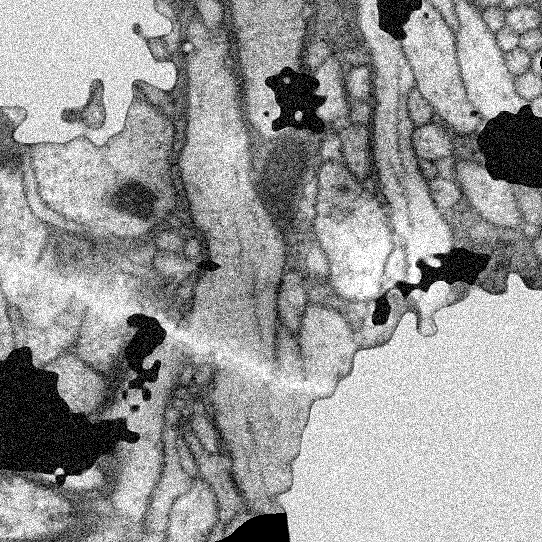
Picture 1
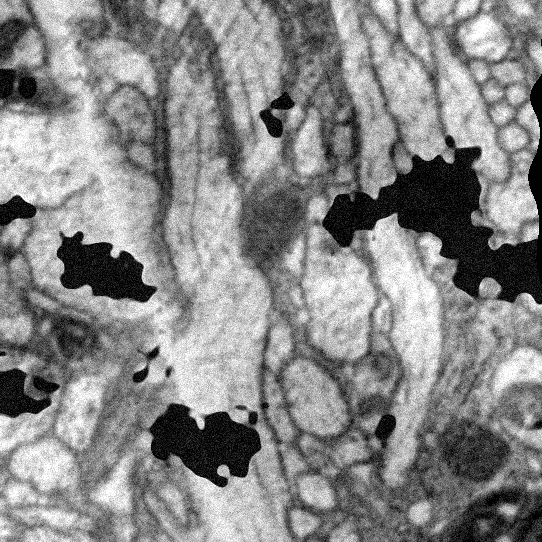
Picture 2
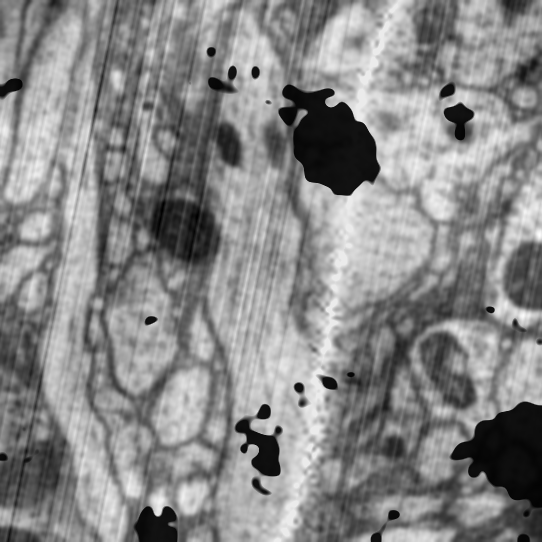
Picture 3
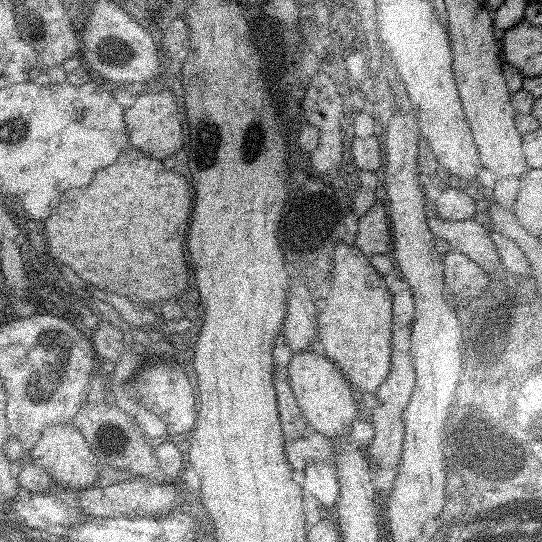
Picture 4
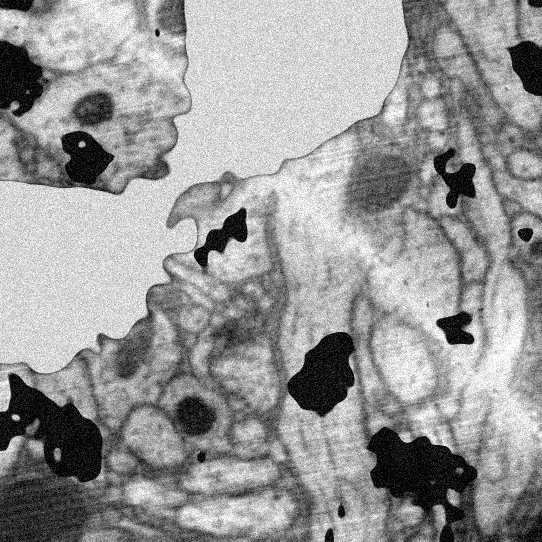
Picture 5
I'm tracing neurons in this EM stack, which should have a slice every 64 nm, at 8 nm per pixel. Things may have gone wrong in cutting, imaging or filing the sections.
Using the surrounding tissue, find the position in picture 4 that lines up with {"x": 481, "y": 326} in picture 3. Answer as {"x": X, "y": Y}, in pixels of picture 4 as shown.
{"x": 11, "y": 328}

